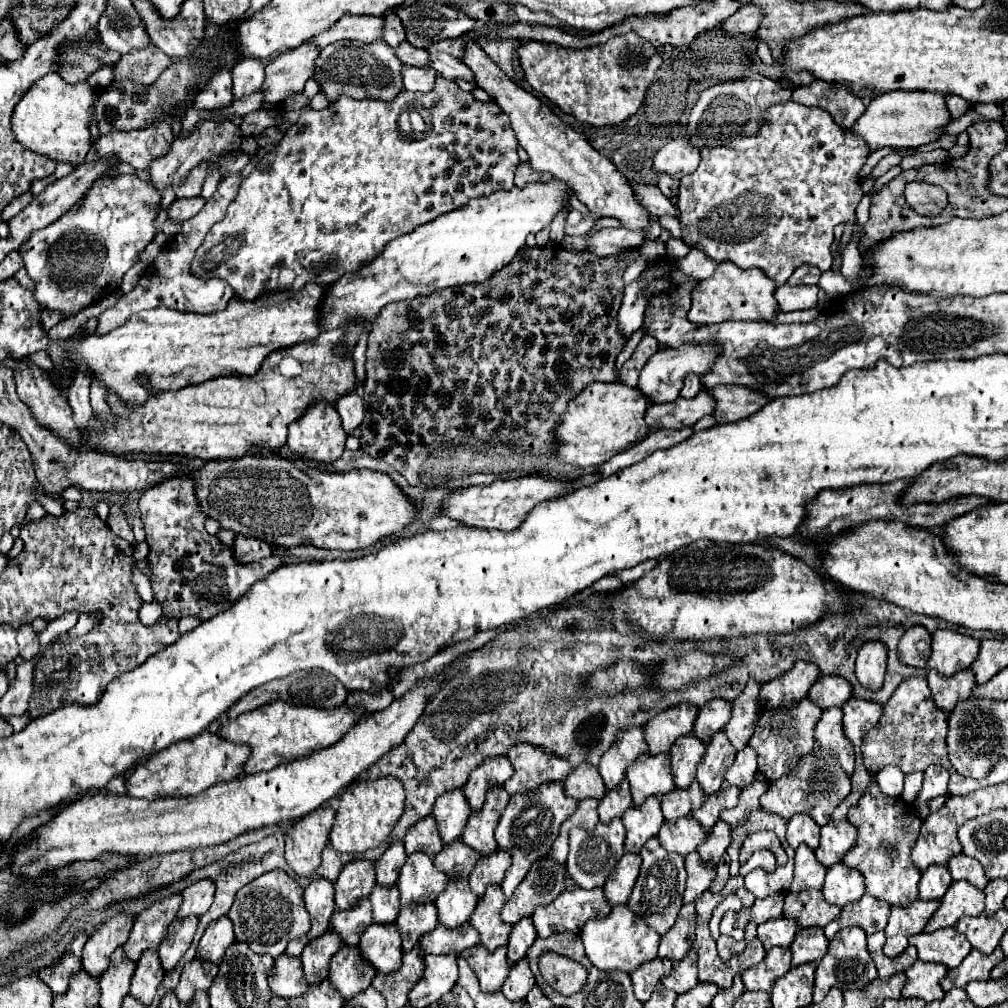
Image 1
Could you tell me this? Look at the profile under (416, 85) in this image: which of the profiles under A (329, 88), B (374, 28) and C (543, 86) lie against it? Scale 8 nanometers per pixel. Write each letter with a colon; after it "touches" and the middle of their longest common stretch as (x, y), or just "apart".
A: touches (402, 77)
B: apart
C: apart

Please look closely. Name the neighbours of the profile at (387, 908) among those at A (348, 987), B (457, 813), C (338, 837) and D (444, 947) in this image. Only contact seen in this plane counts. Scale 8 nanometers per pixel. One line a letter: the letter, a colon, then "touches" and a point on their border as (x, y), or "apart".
A: apart
B: apart
C: apart
D: apart

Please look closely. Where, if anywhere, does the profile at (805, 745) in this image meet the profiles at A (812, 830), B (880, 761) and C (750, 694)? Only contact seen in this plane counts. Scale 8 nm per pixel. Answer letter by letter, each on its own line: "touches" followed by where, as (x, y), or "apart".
A: apart
B: apart
C: touches (755, 727)

